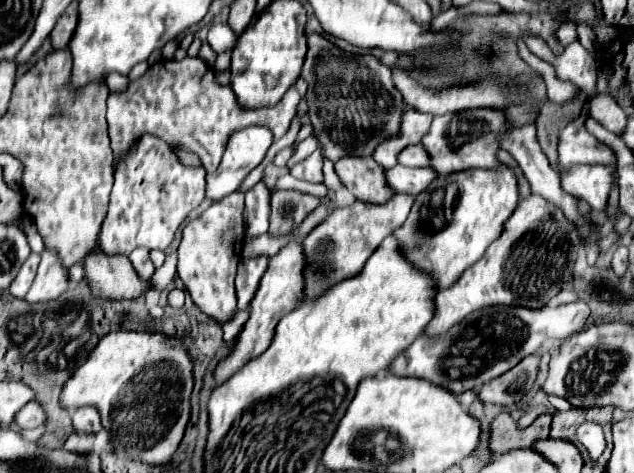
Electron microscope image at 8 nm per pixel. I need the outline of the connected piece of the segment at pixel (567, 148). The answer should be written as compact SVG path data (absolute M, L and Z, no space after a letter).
M585 103L579 119L569 123L559 135L559 169L567 169L577 163L601 163L615 165L617 155L611 147L597 141L591 133L585 131L585 119L589 114L589 103Z

